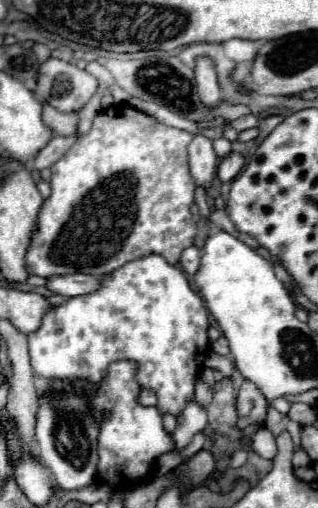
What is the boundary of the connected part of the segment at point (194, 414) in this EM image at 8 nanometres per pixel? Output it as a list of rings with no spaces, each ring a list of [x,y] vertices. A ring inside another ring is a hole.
[[[191,399],[183,407],[181,415],[177,415],[177,429],[173,431],[177,449],[187,447],[187,443],[193,439],[193,435],[203,431],[205,425],[207,425],[207,409],[201,407],[195,399]]]

